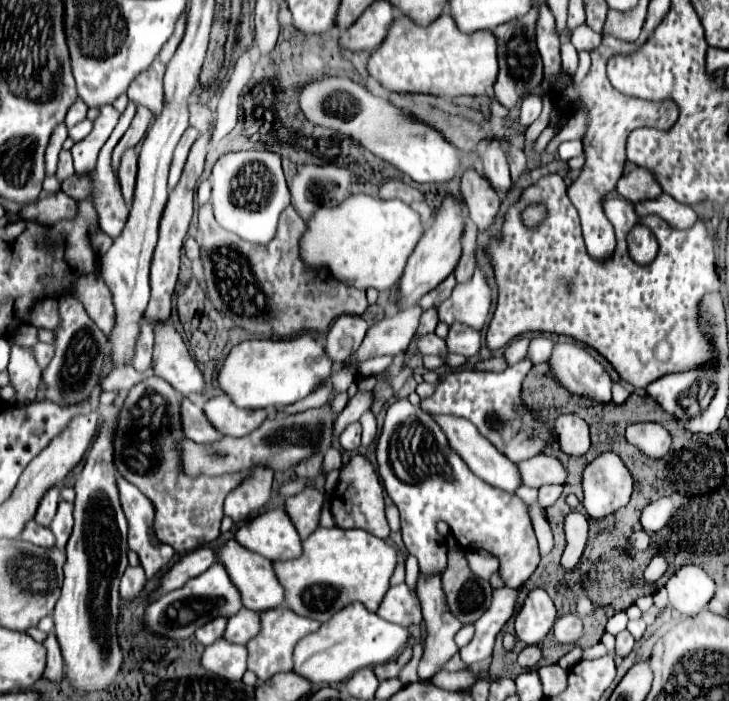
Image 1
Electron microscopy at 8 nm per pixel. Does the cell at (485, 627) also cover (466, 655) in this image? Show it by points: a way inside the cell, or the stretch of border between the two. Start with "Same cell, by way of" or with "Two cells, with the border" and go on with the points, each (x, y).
Same cell, by way of (479, 635)

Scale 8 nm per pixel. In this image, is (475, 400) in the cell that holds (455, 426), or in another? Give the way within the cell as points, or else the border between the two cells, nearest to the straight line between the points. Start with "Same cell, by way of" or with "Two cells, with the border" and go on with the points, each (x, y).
Two cells, with the border (432, 415), (454, 415), (469, 420), (477, 427), (479, 433), (486, 437), (509, 461), (517, 464)

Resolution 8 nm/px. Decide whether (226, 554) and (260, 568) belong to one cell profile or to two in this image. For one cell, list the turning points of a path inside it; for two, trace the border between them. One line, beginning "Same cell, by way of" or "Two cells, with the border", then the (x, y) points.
Same cell, by way of (253, 566), (258, 573)

